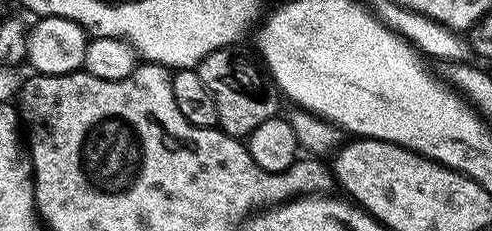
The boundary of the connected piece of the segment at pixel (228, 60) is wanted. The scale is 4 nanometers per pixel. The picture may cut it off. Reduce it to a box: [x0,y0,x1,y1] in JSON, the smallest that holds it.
[195,48,282,140]

